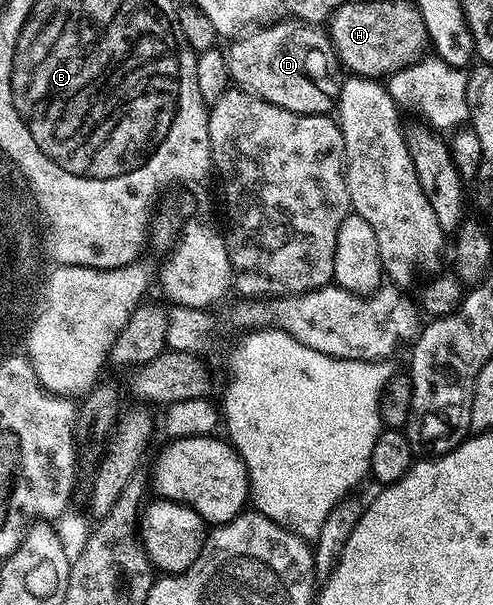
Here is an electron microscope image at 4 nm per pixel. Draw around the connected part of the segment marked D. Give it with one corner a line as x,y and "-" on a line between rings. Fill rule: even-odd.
285,21
250,29
230,41
224,56
232,85
296,114
329,114
341,95
343,70
328,33
308,22

